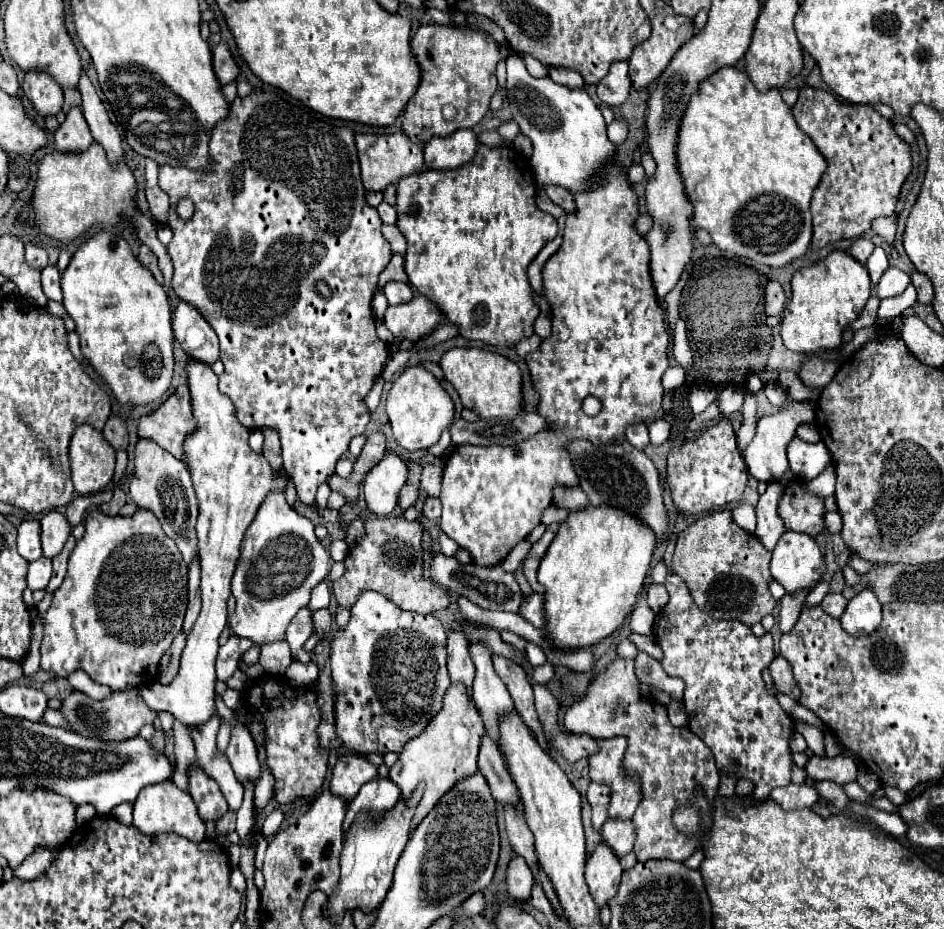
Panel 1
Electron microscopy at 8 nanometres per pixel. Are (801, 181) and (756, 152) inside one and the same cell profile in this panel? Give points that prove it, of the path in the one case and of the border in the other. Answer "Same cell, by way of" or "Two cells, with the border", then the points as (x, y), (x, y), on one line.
Same cell, by way of (799, 177)

